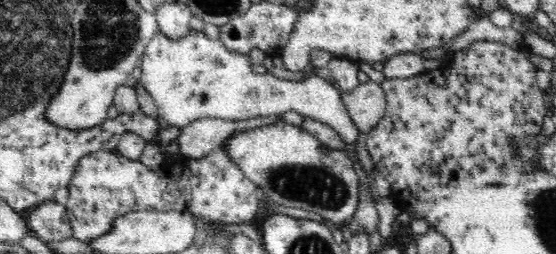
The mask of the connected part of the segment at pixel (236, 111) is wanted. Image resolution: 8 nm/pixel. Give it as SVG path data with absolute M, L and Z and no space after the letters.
M191 29L188 35L176 40L158 31L146 45L146 51L141 57L142 75L139 83L156 102L164 126L182 128L204 117L244 121L244 119L282 114L290 110L329 125L346 142L346 156L352 160L360 188L360 203L354 215L339 226L349 225L353 235L358 232L366 232L370 235L376 231L379 227L376 201L368 192L367 173L357 162L353 149L360 130L350 118L348 108L340 96L343 91L332 81L313 74L306 74L301 81L286 81L270 73L258 74L252 66L249 54L228 50L219 39L208 38L204 31Z

